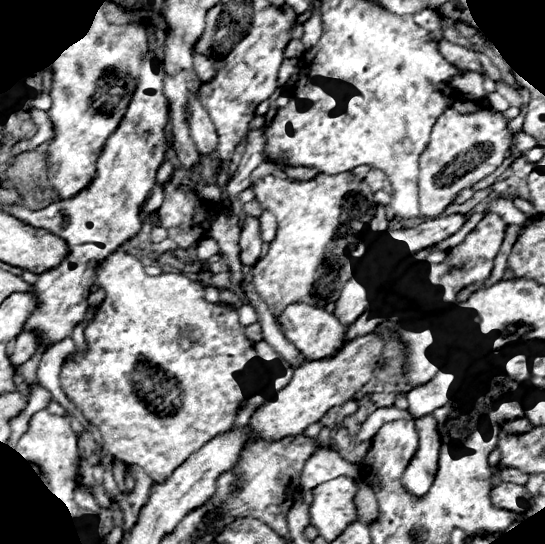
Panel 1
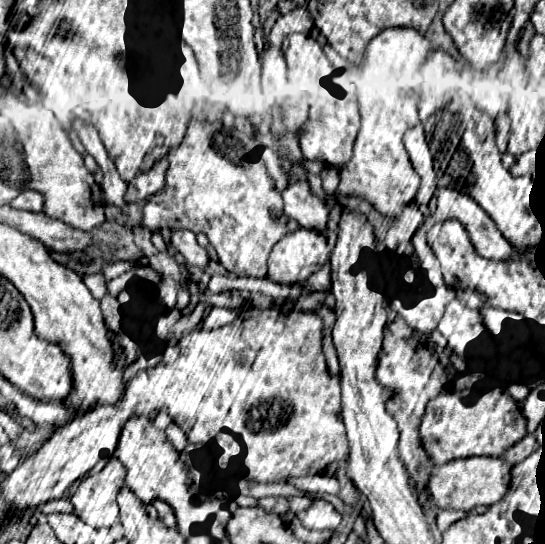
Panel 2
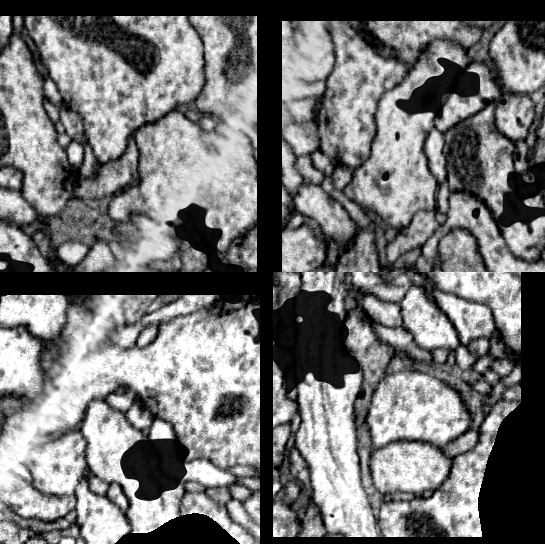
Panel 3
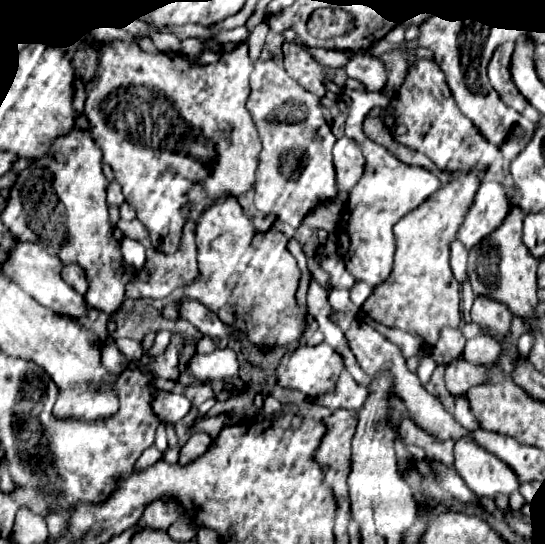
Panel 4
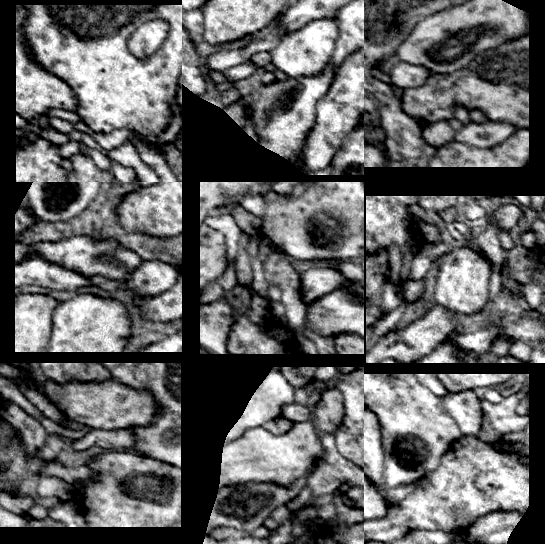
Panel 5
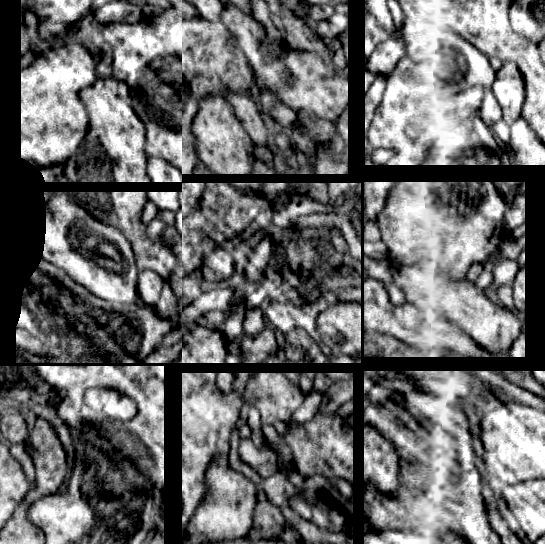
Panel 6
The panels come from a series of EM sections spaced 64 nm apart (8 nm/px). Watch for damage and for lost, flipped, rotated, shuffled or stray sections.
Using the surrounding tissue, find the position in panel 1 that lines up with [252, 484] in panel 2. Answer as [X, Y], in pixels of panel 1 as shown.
[86, 409]

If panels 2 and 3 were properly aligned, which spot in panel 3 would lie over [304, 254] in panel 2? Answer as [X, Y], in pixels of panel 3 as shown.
[310, 248]

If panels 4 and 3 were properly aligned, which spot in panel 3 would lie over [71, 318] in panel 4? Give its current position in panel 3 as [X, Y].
[9, 220]

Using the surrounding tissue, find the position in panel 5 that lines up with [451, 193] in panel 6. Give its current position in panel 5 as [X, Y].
[328, 220]

